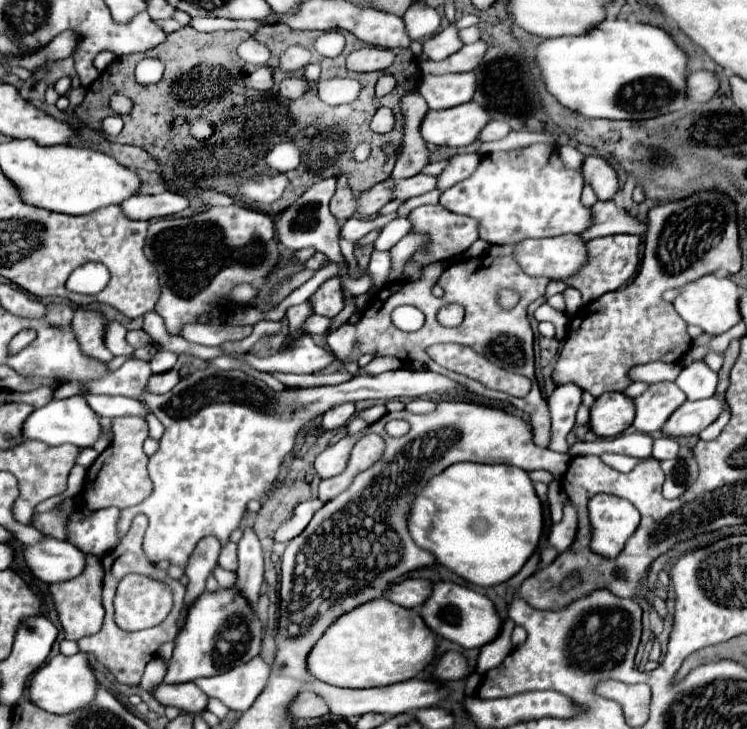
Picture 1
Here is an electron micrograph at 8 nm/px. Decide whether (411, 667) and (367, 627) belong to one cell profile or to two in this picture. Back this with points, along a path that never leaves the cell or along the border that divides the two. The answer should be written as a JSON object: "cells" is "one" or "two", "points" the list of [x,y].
{"cells":"one","points":[[405,663],[386,644]]}

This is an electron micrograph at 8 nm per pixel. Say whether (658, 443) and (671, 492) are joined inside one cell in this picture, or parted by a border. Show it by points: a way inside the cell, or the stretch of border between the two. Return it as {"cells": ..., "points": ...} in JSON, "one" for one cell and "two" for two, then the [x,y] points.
{"cells":"two","points":[[660,463],[664,462],[665,460],[676,458],[678,456],[680,448],[679,440]]}

